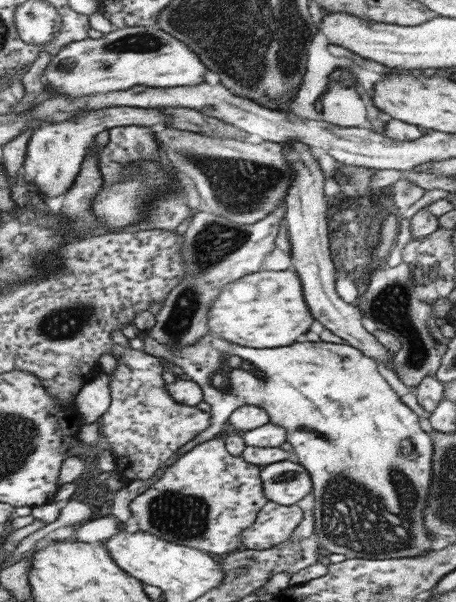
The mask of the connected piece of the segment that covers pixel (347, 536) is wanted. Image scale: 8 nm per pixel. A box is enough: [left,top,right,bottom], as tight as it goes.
[141,333,432,560]

